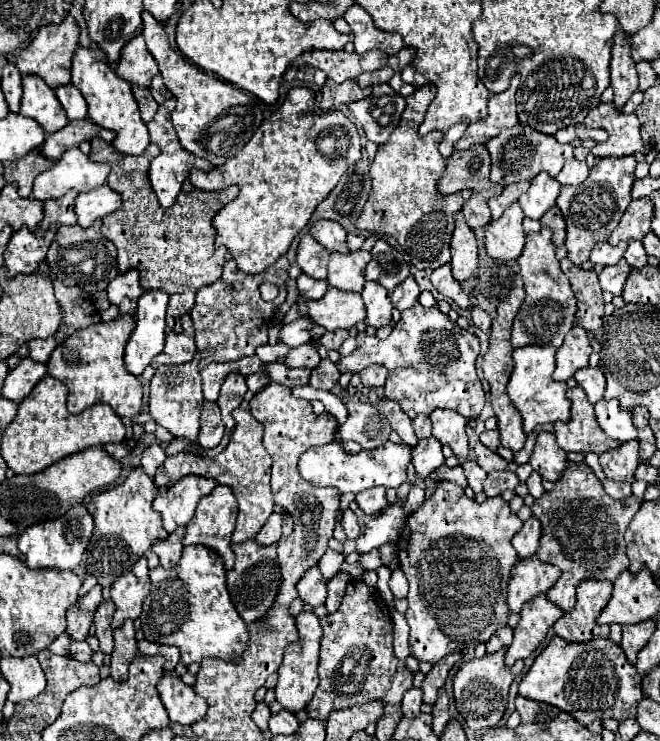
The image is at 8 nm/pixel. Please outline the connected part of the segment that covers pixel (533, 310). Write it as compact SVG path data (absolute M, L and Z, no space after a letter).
M542 228L540 232L530 232L526 236L524 252L518 258L520 272L524 278L526 300L522 302L514 326L512 326L512 346L526 346L526 344L542 344L560 348L564 336L572 330L576 320L576 296L570 288L570 280L560 270L560 262L556 260L556 246L552 242L550 228Z

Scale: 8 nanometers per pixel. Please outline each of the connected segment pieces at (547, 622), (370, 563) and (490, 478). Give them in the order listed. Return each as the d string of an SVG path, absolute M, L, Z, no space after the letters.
M544 594L526 602L520 612L520 622L514 628L514 642L506 652L506 664L514 664L520 658L528 658L536 646L544 640L548 628L564 612L552 604Z
M379 549L366 552L366 554L360 554L360 566L362 566L364 570L376 570L376 568L380 568L380 566L382 566L382 560Z
M502 470L502 472L488 472L486 480L484 480L484 494L490 496L498 496L504 490L514 490L518 486L518 476L510 470Z

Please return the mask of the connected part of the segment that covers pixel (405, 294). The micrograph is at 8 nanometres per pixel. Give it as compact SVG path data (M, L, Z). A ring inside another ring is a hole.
M408 276L402 284L398 284L398 288L394 288L394 292L390 296L392 296L394 308L398 308L400 312L414 306L420 296L420 288L418 288L414 276Z

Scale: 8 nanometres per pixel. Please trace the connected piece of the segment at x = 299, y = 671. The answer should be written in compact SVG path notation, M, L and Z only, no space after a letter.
M300 612L296 618L296 626L300 632L300 642L286 646L282 666L278 668L278 684L276 684L276 700L282 704L284 710L290 712L304 710L314 696L314 690L318 686L316 668L318 668L318 652L320 652L320 638L322 638L320 620L312 612Z

